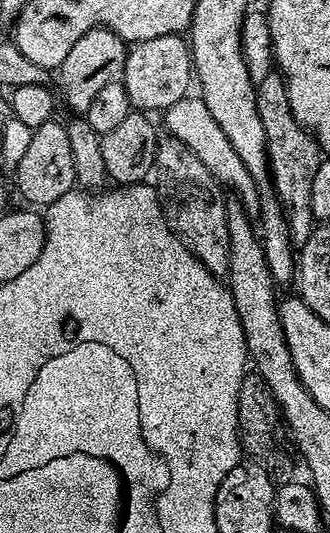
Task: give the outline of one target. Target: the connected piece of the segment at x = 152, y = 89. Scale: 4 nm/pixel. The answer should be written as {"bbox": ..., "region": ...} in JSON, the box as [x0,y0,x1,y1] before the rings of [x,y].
{"bbox":[121,35,193,106],"region":[[[182,35],[149,38],[149,42],[134,45],[127,53],[121,77],[132,97],[148,100],[151,104],[168,106],[189,96],[193,88],[191,46]]]}

